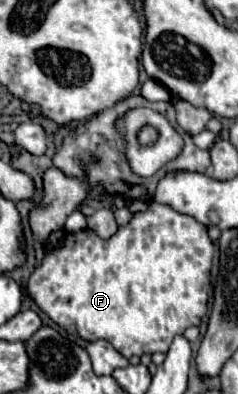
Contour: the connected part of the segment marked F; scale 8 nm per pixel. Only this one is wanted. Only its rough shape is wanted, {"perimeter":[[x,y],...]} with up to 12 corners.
{"perimeter":[[151,203],[67,233],[27,291],[121,355],[207,313],[207,227]]}

